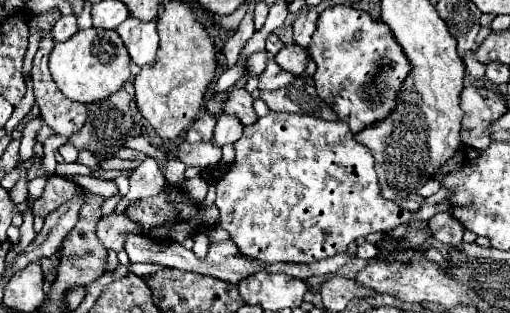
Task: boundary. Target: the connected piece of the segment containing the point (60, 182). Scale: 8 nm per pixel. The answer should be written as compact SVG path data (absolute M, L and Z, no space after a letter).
M50 176L44 188L44 194L34 202L34 214L46 216L48 212L56 210L58 206L72 199L76 192L78 192L78 186L74 181L62 176Z

